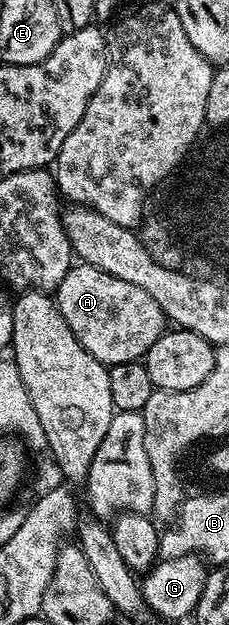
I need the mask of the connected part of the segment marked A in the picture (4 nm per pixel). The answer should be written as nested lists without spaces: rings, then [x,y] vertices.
[[[79,262],[71,266],[70,271],[60,281],[56,290],[58,311],[68,323],[68,329],[96,357],[96,361],[107,365],[115,363],[137,363],[146,354],[146,350],[155,343],[167,330],[168,320],[160,305],[156,303],[151,294],[144,293],[144,289],[132,285],[132,281],[120,281],[120,277],[112,277],[112,273],[104,273],[86,263]]]

